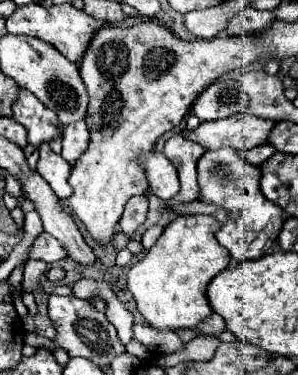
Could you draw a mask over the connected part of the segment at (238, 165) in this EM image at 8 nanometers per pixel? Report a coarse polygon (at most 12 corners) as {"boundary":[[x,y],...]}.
{"boundary":[[238,150],[198,160],[200,200],[230,212],[218,242],[258,260],[282,228],[260,168]]}

